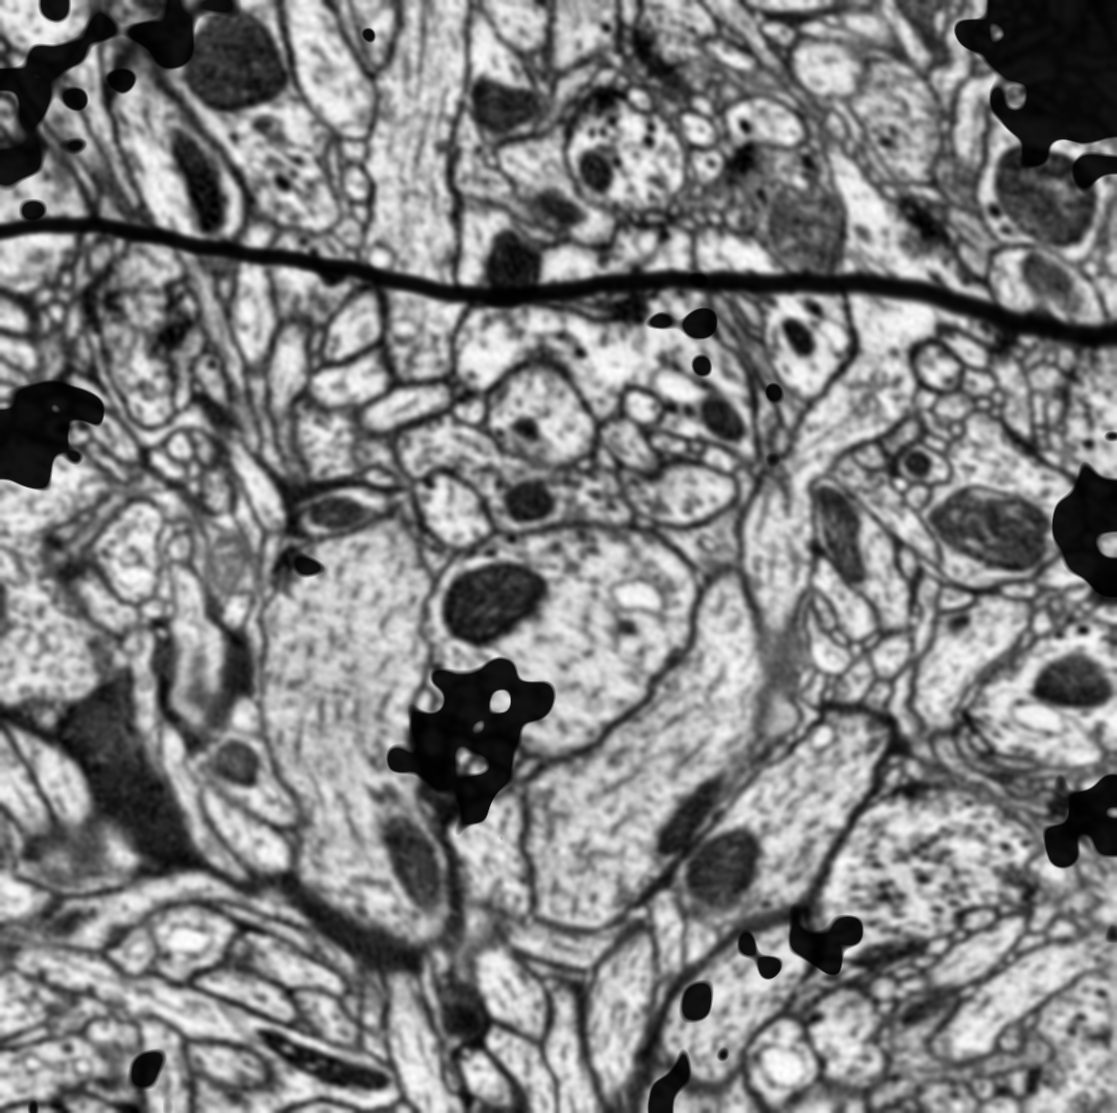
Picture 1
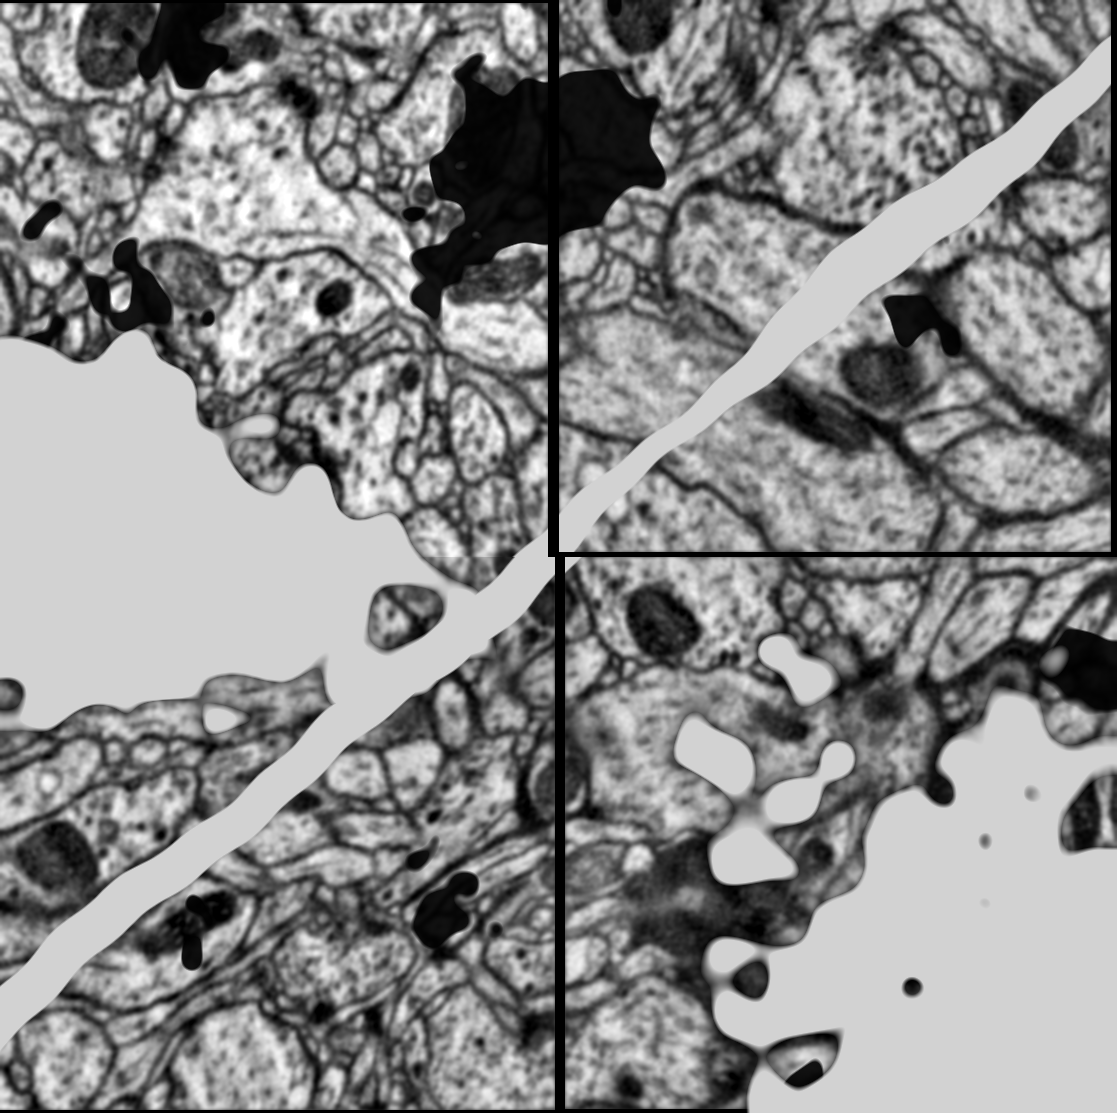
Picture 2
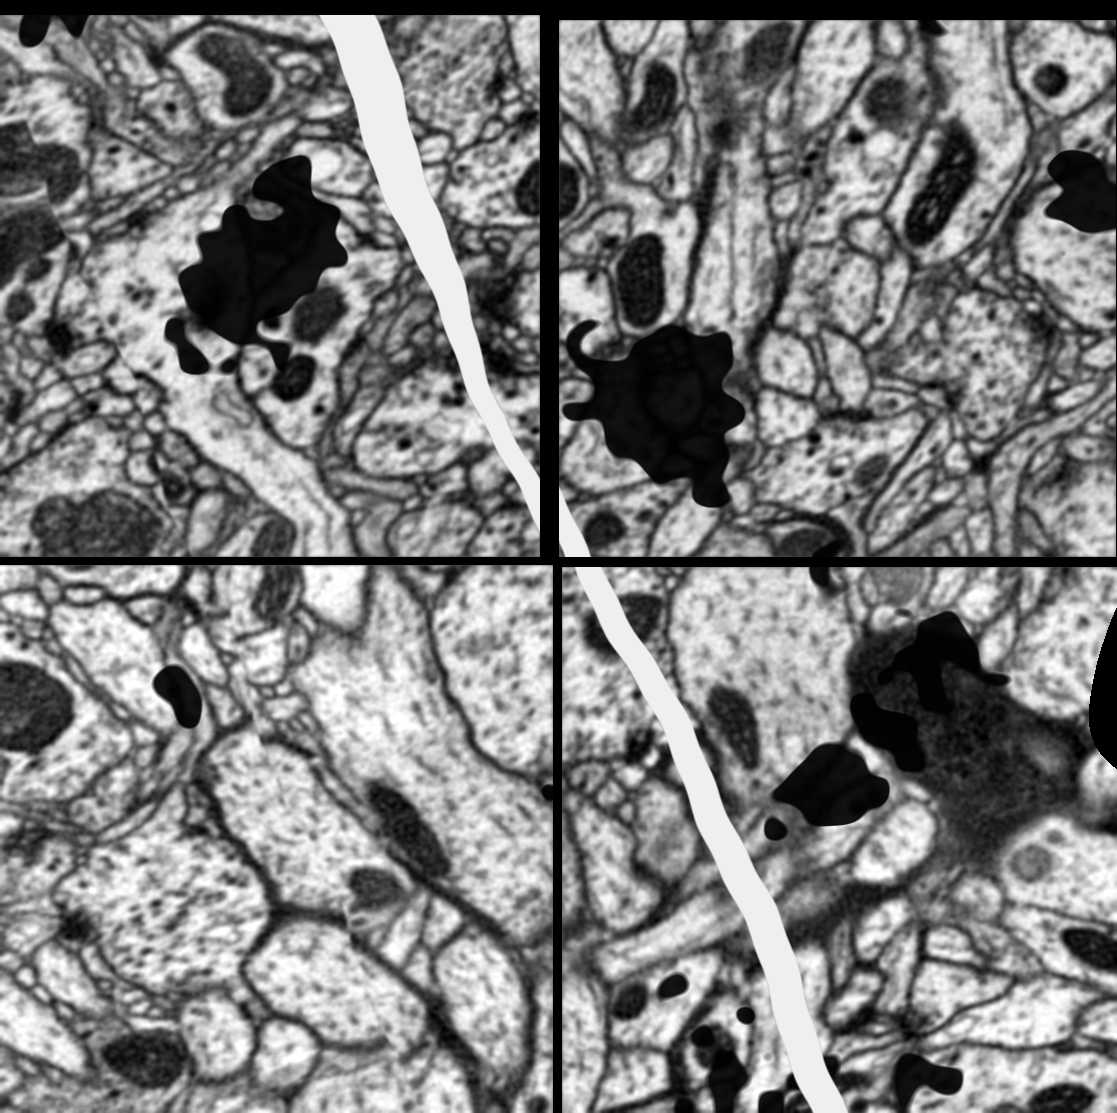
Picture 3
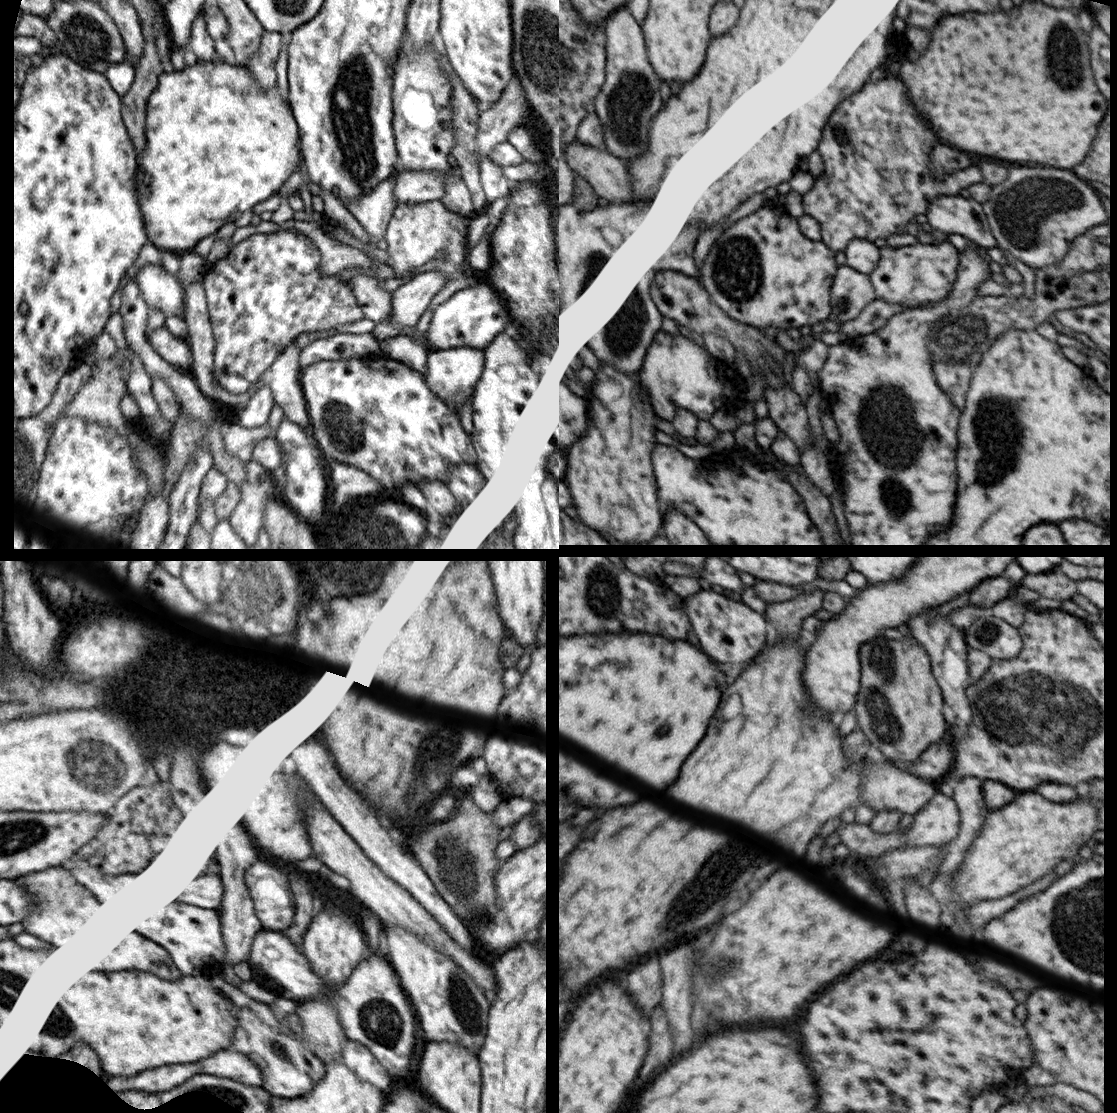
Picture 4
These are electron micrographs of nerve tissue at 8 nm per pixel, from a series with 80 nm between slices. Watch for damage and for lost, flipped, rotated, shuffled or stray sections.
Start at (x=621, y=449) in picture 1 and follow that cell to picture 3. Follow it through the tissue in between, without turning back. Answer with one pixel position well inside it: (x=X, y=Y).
(x=488, y=474)

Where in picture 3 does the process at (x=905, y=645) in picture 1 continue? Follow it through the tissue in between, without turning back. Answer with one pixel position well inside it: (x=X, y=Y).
(x=194, y=646)

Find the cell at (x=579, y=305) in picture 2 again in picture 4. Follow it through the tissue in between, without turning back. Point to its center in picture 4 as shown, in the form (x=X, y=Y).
(x=860, y=839)

